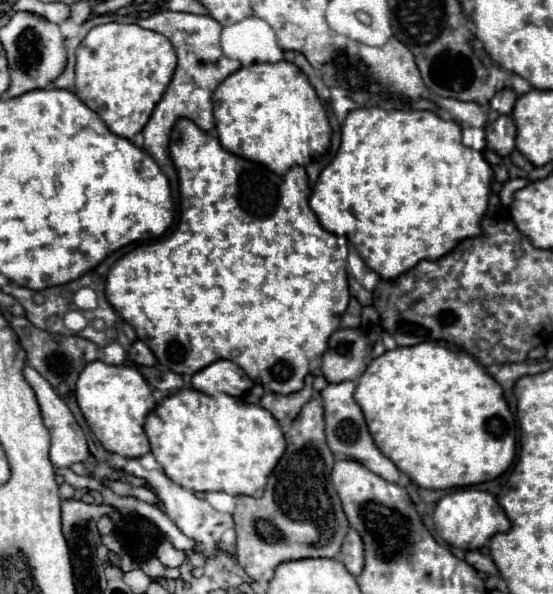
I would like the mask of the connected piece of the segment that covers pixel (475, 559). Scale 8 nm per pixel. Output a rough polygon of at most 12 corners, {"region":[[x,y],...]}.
{"region":[[478,550],[466,554],[466,562],[484,574],[498,574],[492,558]]}

